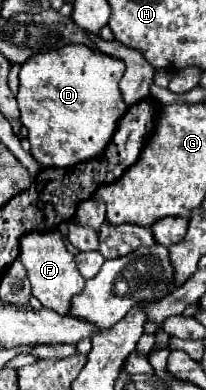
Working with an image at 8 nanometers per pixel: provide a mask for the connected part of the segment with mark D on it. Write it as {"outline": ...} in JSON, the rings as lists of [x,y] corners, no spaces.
{"outline":[[[67,44],[61,50],[33,54],[27,58],[27,62],[21,66],[19,72],[21,84],[17,92],[17,102],[19,102],[21,122],[29,130],[27,140],[31,142],[31,154],[39,164],[73,166],[77,162],[97,158],[105,150],[109,138],[113,138],[113,130],[117,128],[117,122],[123,118],[127,110],[119,90],[119,80],[123,72],[125,72],[125,64],[119,58],[109,58],[107,54],[87,48],[85,44]]]}

